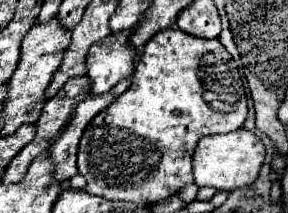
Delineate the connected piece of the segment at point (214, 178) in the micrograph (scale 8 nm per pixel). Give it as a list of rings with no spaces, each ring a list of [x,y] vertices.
[[[238,129],[226,135],[204,137],[198,143],[196,153],[192,157],[194,181],[198,187],[216,187],[220,191],[234,191],[234,189],[252,185],[260,173],[264,157],[266,157],[264,143],[246,129]]]

